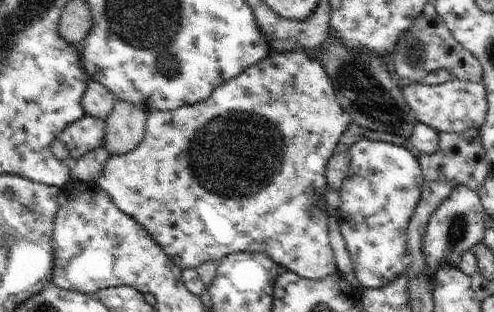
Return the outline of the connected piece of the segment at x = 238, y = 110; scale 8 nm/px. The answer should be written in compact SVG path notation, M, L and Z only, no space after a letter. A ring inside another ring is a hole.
M302 49L271 53L260 63L246 68L240 75L226 81L220 87L216 87L208 99L179 107L174 111L154 110L149 112L143 141L130 153L110 155L110 159L104 165L104 171L98 175L98 179L94 179L94 182L110 195L110 199L120 211L132 215L148 231L148 235L162 247L170 259L174 259L174 263L181 270L190 267L196 269L208 261L220 262L231 253L264 253L272 261L297 273L300 277L318 281L318 279L326 279L326 276L338 271L334 252L332 252L330 240L328 240L330 213L327 211L328 203L326 203L325 197L328 189L325 171L330 158L334 155L334 148L338 145L338 140L351 122L352 117L340 107L336 99L330 77L326 75L326 71L322 69L322 65L315 58L311 58Z

